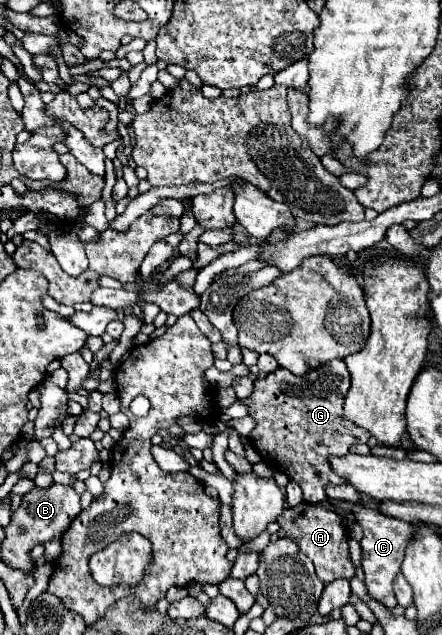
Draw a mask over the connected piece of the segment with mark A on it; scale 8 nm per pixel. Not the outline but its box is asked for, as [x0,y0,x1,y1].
[276,503,354,583]

